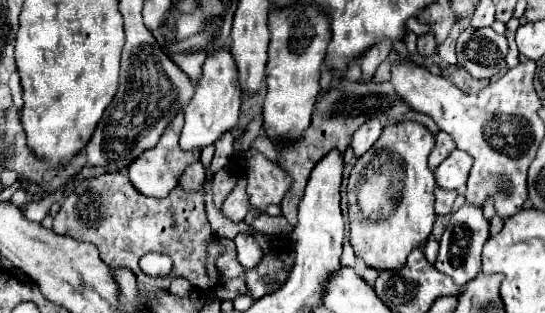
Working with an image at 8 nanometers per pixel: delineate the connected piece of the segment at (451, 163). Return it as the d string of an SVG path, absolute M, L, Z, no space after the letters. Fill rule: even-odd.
M452 150L450 156L434 170L436 184L444 190L460 190L470 174L472 158L462 150Z

